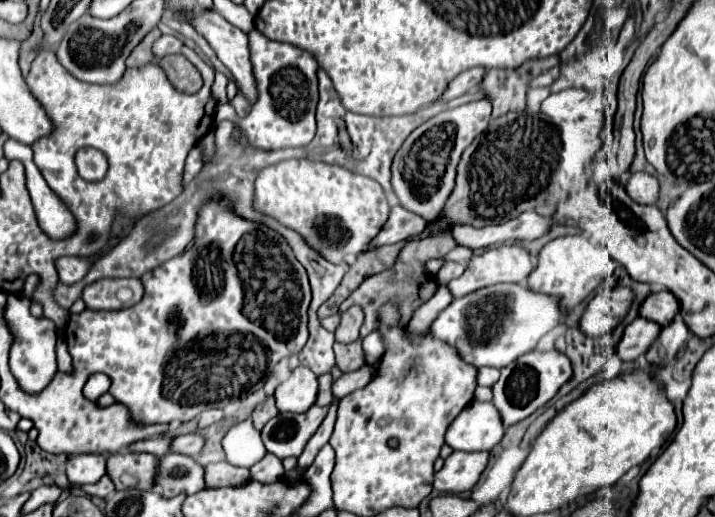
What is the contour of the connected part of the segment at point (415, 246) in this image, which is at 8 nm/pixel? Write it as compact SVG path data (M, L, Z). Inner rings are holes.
M450 233L446 235L434 235L434 237L428 237L428 239L422 239L422 241L412 241L408 243L402 253L398 255L398 261L392 269L386 269L378 275L372 275L368 279L364 279L364 283L340 305L340 311L346 311L350 305L360 305L366 319L364 319L364 325L362 325L362 331L360 331L360 339L368 333L372 333L376 327L378 327L378 309L386 303L386 301L398 301L398 307L400 307L400 315L402 315L402 321L410 321L412 313L422 305L426 303L438 289L436 281L430 279L424 271L424 263L430 261L430 259L444 259L452 249L456 247L456 241L452 239Z

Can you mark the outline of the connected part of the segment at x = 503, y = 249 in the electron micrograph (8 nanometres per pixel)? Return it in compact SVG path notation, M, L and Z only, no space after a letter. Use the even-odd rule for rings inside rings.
M520 245L490 247L470 259L466 271L448 283L454 297L464 297L494 283L526 283L534 265L530 253Z

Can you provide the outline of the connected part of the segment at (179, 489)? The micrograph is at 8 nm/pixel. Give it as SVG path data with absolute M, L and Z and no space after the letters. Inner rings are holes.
M168 453L158 459L156 485L152 491L160 493L164 499L172 499L180 493L194 495L202 489L206 489L204 467L198 465L192 457Z

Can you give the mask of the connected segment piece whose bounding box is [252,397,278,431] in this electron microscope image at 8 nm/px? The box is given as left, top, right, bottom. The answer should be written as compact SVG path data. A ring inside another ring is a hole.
M266 397L264 403L260 403L260 405L254 409L254 413L252 413L254 427L260 431L276 413L278 413L278 409L276 409L276 405L274 405L274 397Z

